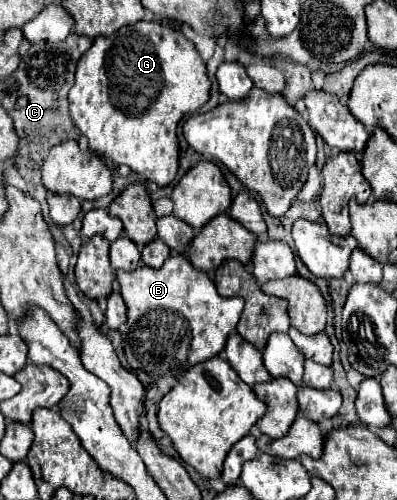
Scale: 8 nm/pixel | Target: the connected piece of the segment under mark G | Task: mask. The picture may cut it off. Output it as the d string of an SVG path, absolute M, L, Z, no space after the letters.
M141 20L109 38L93 40L93 46L77 64L75 84L69 90L69 110L75 126L89 140L89 150L109 158L117 166L129 166L157 186L167 186L179 168L177 124L187 112L197 112L209 100L209 86L203 58L177 26Z

